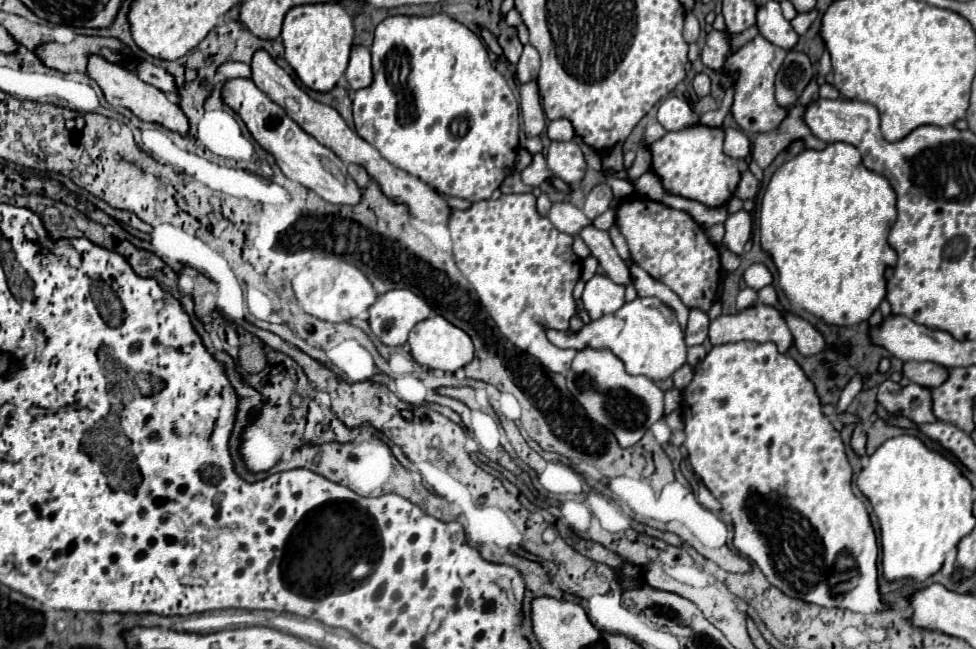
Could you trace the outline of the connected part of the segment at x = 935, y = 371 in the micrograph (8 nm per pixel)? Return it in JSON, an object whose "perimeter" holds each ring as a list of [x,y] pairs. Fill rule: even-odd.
{"perimeter":[[[908,361],[904,363],[904,375],[912,383],[924,385],[924,387],[940,387],[948,379],[948,369],[938,365],[938,363],[918,363],[918,361]]]}

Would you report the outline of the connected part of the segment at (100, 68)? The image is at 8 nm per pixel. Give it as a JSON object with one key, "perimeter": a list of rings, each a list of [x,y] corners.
{"perimeter":[[[92,55],[92,57],[90,57],[90,63],[88,63],[88,75],[100,85],[100,89],[102,89],[102,93],[104,93],[104,97],[106,97],[106,101],[108,101],[110,105],[126,107],[126,109],[130,109],[136,117],[140,117],[142,121],[160,123],[162,127],[166,127],[166,129],[170,129],[170,131],[176,131],[176,133],[180,133],[182,137],[188,135],[188,129],[190,129],[188,117],[184,115],[184,111],[180,111],[180,105],[168,101],[168,97],[166,97],[160,89],[156,89],[156,87],[152,87],[152,85],[140,81],[136,73],[130,73],[130,71],[126,71],[124,67],[114,65],[114,63],[110,63],[110,61],[98,57],[98,55]]]}

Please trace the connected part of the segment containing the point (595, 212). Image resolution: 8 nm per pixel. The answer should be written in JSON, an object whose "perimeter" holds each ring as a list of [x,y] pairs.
{"perimeter":[[[600,183],[586,197],[584,213],[588,219],[594,219],[594,217],[602,215],[610,207],[610,203],[612,203],[612,189],[608,183]]]}

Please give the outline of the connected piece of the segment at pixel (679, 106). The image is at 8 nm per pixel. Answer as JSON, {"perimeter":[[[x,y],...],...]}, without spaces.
{"perimeter":[[[668,97],[658,109],[658,121],[666,131],[684,131],[690,125],[698,123],[700,117],[686,99]]]}

